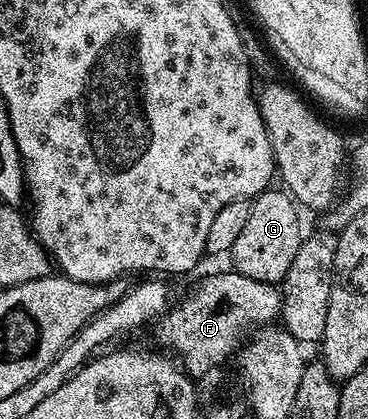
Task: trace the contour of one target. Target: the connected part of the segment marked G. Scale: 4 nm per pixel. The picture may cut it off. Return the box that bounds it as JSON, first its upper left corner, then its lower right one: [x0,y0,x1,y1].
[231,188,303,284]

